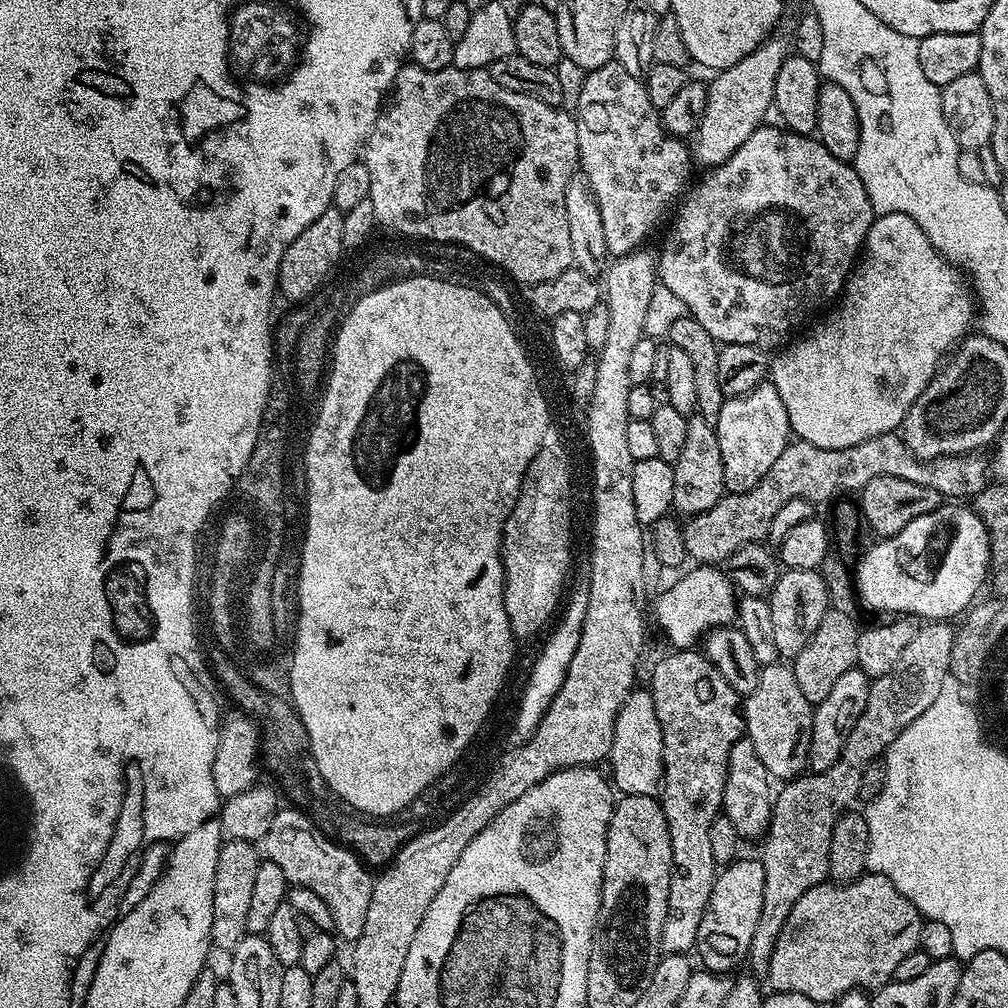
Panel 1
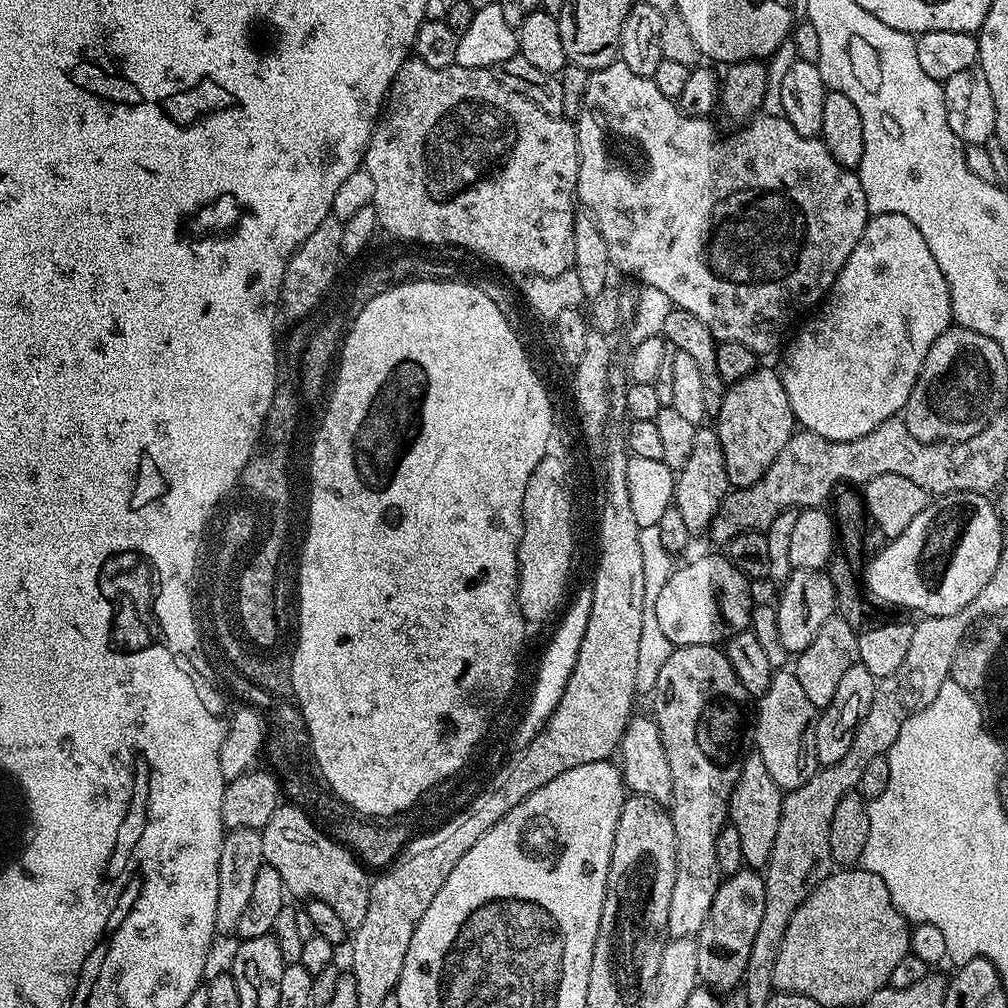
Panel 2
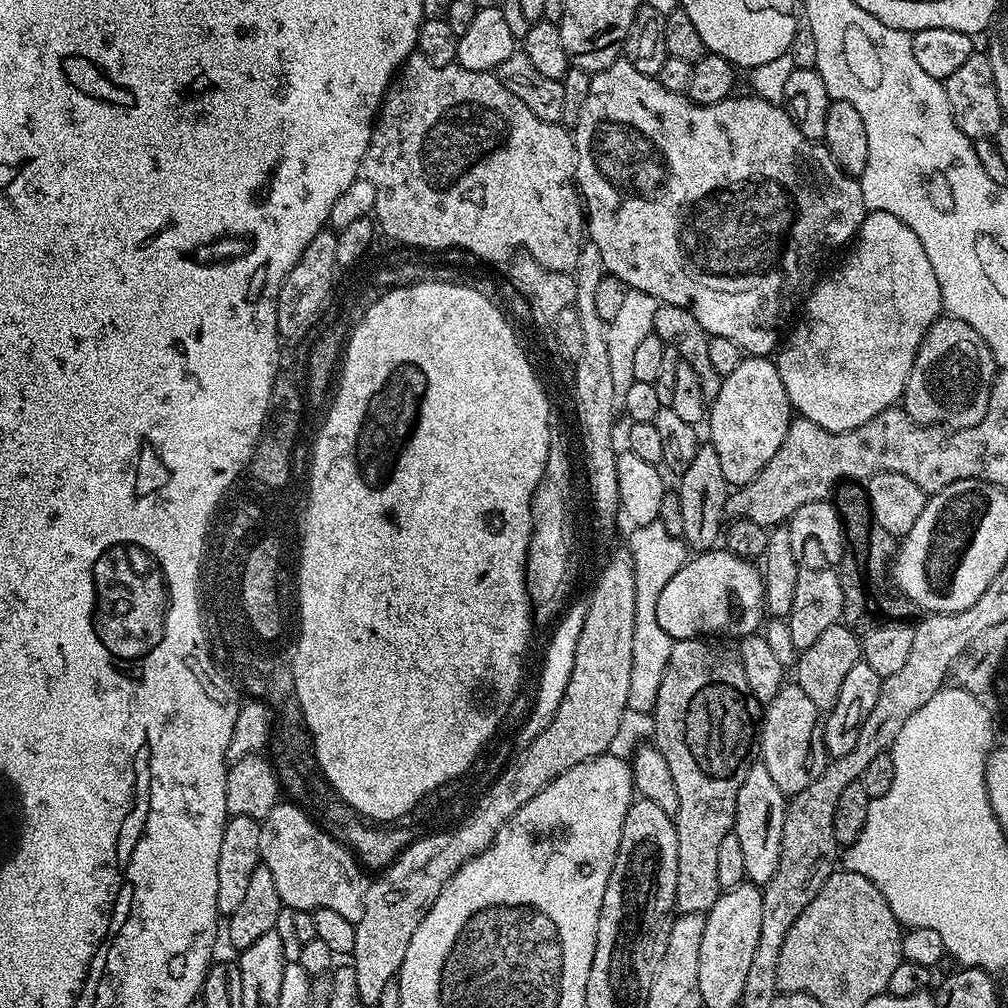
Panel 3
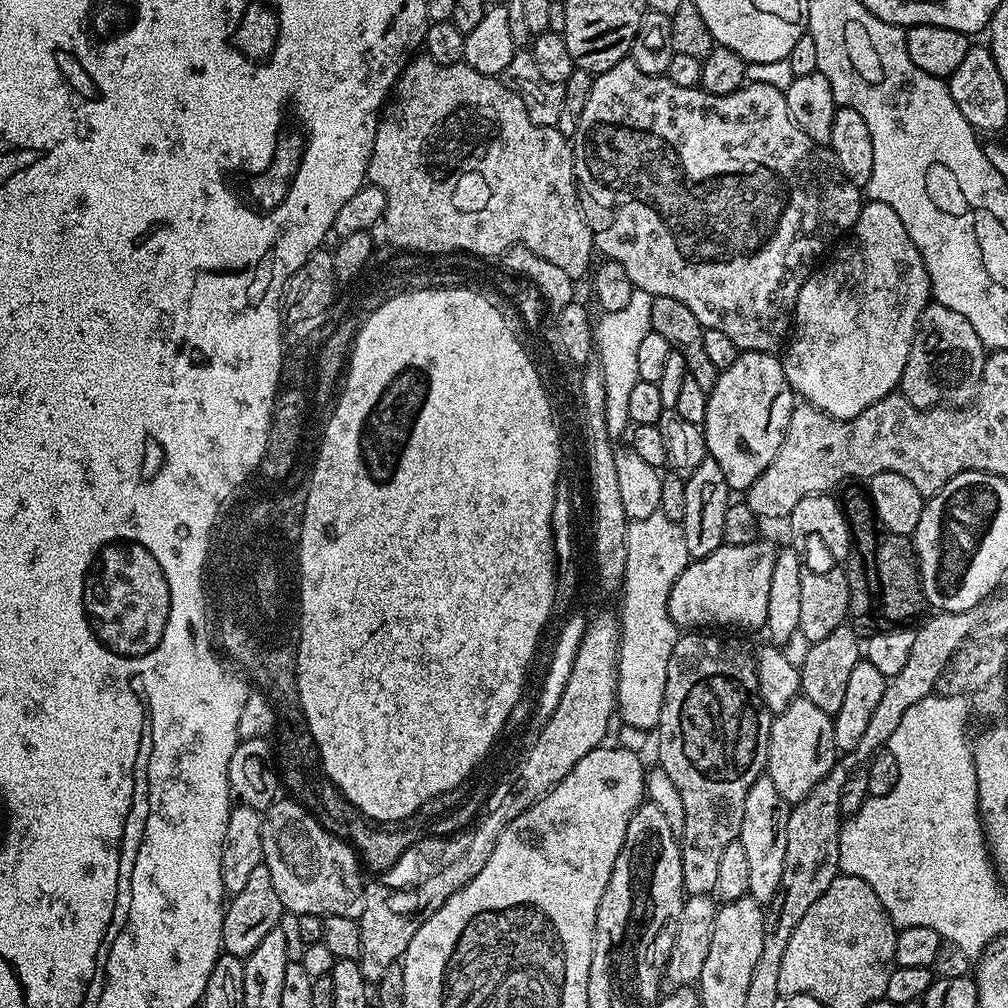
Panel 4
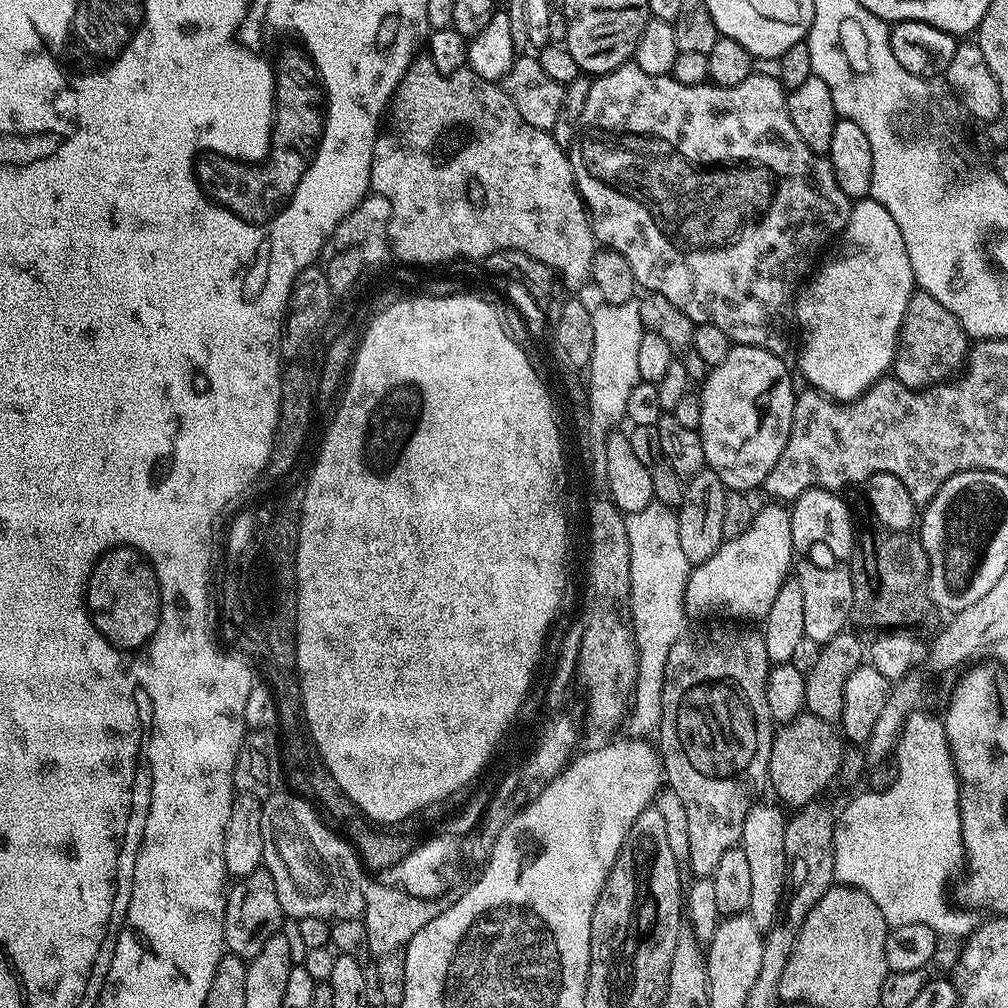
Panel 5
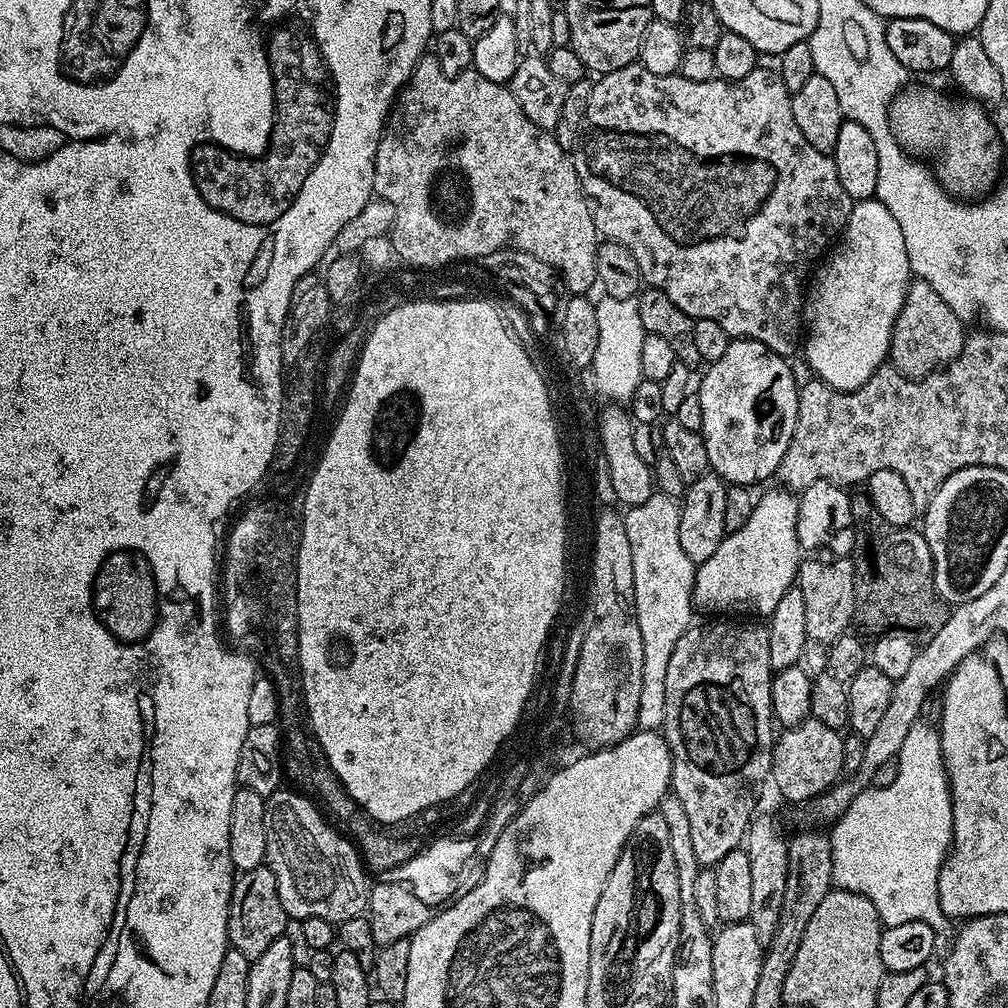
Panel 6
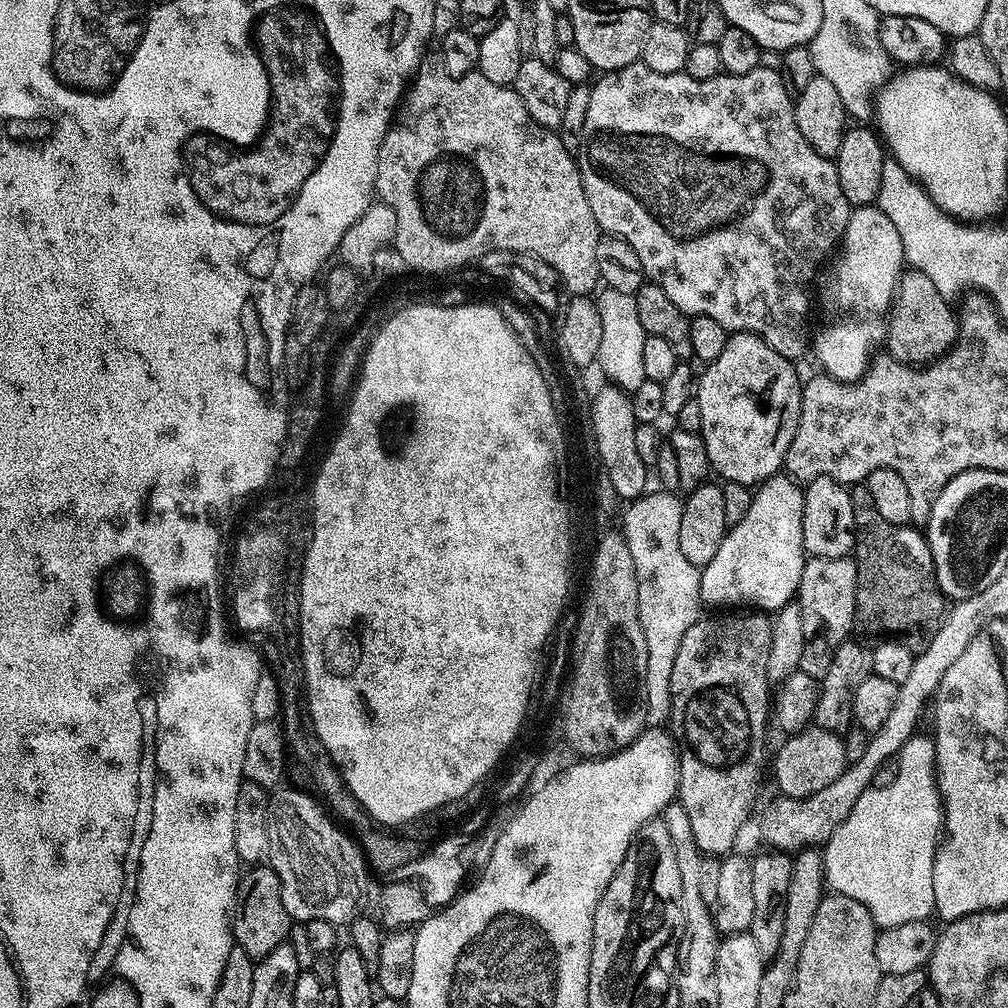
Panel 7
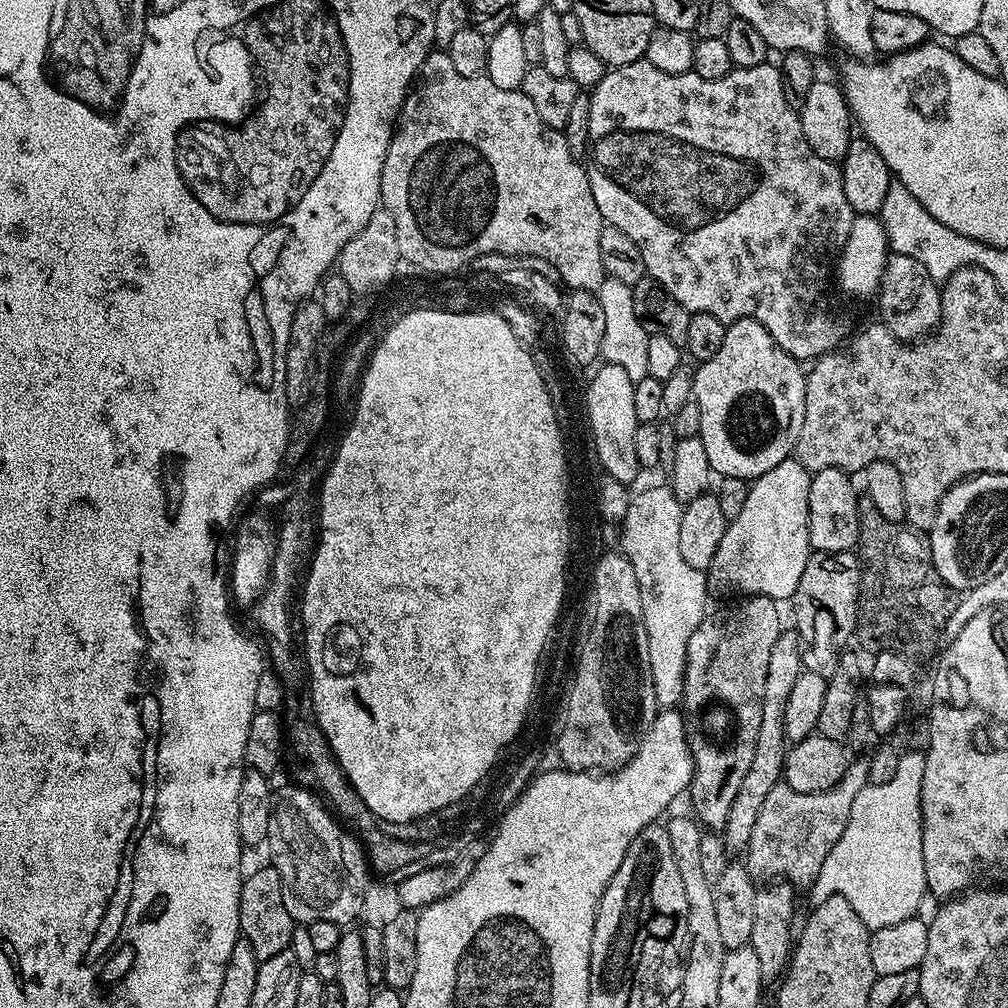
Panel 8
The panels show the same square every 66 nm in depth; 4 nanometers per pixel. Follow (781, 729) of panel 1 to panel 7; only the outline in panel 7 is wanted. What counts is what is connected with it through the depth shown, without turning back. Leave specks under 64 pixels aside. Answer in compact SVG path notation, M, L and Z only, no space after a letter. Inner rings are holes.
M809 726L800 732L791 733L785 740L788 741L777 750L776 761L772 764L776 784L780 787L779 795L801 800L810 794L818 794L818 790L826 790L830 782L844 773L848 759L843 739L837 733Z

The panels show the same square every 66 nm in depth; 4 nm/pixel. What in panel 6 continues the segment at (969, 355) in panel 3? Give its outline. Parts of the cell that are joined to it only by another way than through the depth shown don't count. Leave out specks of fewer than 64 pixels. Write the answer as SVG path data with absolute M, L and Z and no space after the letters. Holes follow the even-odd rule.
M913 279L908 285L906 298L902 302L902 310L898 314L896 325L892 331L891 367L897 368L902 375L909 378L923 378L931 372L940 371L949 362L955 360L957 354L962 350L966 335L964 328L966 328L965 321L961 320L959 314L954 310L950 310L950 306L946 306L946 302L942 302L938 290L934 290L934 286L930 286L930 282Z

